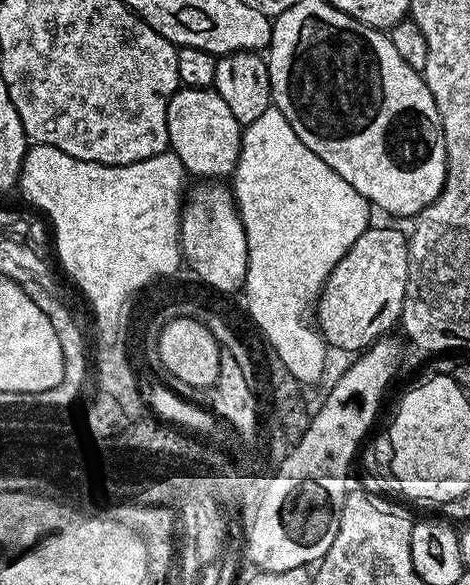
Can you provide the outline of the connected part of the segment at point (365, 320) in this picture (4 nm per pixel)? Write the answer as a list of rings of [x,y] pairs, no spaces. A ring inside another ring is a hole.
[[[369,227],[362,235],[358,235],[358,239],[354,239],[350,251],[346,251],[346,255],[338,259],[334,271],[330,271],[324,290],[320,292],[320,300],[314,306],[314,321],[320,336],[333,350],[345,349],[351,355],[359,354],[385,336],[391,330],[388,329],[391,325],[395,326],[399,322],[408,282],[408,251],[402,247],[405,241],[406,233],[400,229]]]

